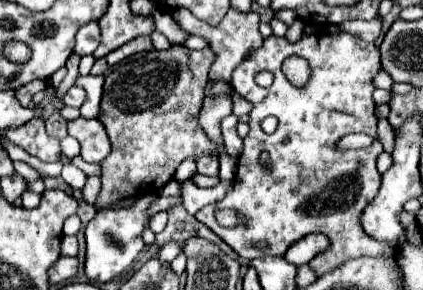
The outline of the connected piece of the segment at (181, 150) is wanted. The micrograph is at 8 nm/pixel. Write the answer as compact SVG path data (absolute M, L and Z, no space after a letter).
M172 46L168 52L158 52L158 50L150 50L146 54L142 54L140 58L128 58L124 60L122 64L118 64L114 70L110 70L106 74L106 82L104 82L104 94L102 94L102 102L100 102L100 114L98 114L98 120L104 124L106 132L108 132L108 138L112 142L112 152L106 156L106 160L100 164L102 166L102 192L98 194L98 200L96 206L98 210L102 208L108 208L110 204L116 204L120 200L126 200L126 198L138 198L140 194L152 194L152 190L160 190L168 180L174 178L174 172L178 168L178 164L184 160L184 158L190 158L190 156L222 156L226 154L226 148L224 144L216 144L214 140L210 140L206 136L206 132L200 128L198 124L198 116L200 116L200 108L202 108L202 100L204 100L204 92L202 88L206 86L206 80L208 80L208 70L210 70L210 62L204 62L204 54L200 54L200 50L186 50L184 46Z

